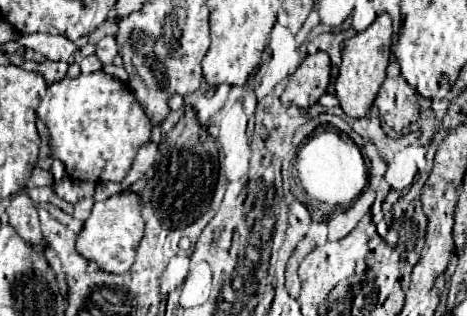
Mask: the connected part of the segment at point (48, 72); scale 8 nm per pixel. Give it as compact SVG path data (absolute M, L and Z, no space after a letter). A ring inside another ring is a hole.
M45 60L41 64L37 62L25 62L23 68L25 70L33 70L33 72L39 72L49 84L57 82L57 80L63 80L65 74L67 74L67 62L51 62L51 60Z

